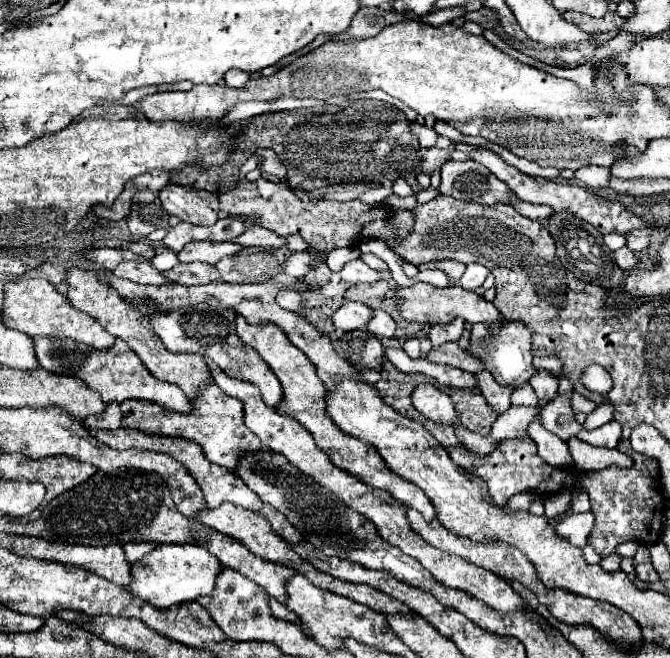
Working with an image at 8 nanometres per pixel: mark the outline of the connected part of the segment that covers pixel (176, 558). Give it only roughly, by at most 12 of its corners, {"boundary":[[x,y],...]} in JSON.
{"boundary":[[158,545],[126,589],[156,609],[210,595],[220,561]]}

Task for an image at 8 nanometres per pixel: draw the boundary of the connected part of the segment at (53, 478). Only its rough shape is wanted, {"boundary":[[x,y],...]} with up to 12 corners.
{"boundary":[[2,457],[6,479],[40,481],[54,499],[92,477],[70,457]]}

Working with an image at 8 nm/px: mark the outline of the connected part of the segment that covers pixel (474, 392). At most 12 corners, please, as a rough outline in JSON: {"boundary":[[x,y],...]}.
{"boundary":[[446,387],[460,423],[490,431],[494,409],[476,387]]}

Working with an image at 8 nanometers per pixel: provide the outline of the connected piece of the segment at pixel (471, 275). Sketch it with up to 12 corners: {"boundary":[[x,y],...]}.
{"boundary":[[480,263],[466,265],[458,285],[474,291],[482,287],[488,269]]}

